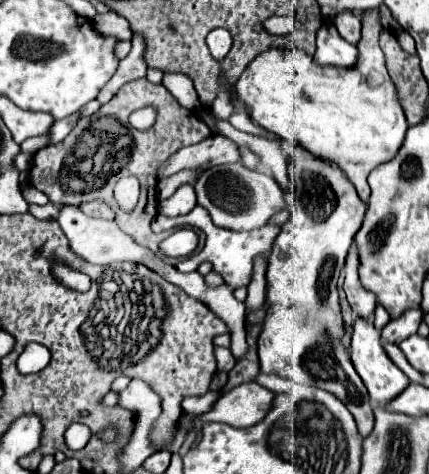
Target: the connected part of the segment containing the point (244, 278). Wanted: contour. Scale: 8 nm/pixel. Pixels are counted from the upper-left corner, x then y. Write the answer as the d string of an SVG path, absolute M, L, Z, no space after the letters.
M195 206L189 214L183 214L183 216L175 216L175 218L169 218L169 216L163 216L163 214L157 214L151 222L151 228L153 232L163 232L163 230L169 230L169 228L177 228L177 226L195 226L199 230L205 232L207 240L205 240L205 248L189 258L189 260L181 260L175 268L179 272L191 272L195 270L201 262L209 260L213 264L213 270L217 270L227 284L231 284L233 288L239 288L239 286L247 286L249 280L251 280L251 272L253 272L253 258L257 254L263 254L263 252L269 252L271 246L273 246L273 240L277 238L279 234L279 226L271 226L267 224L265 228L257 228L253 232L229 232L225 228L217 228L211 220L209 220L209 212L205 212L205 208L199 208Z

